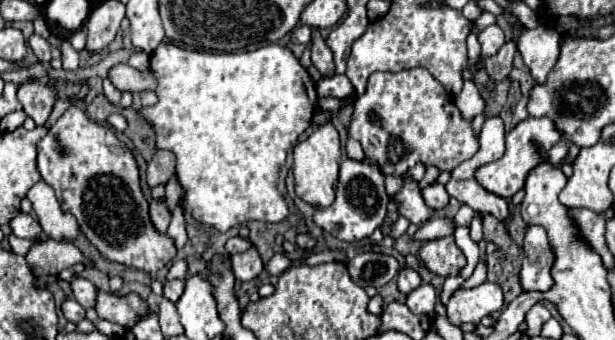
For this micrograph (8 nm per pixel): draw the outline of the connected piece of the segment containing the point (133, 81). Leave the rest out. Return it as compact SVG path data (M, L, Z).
M124 63L112 67L108 77L114 83L114 87L118 87L120 91L130 91L130 93L154 91L158 85L152 71L138 71L130 65L124 65Z

